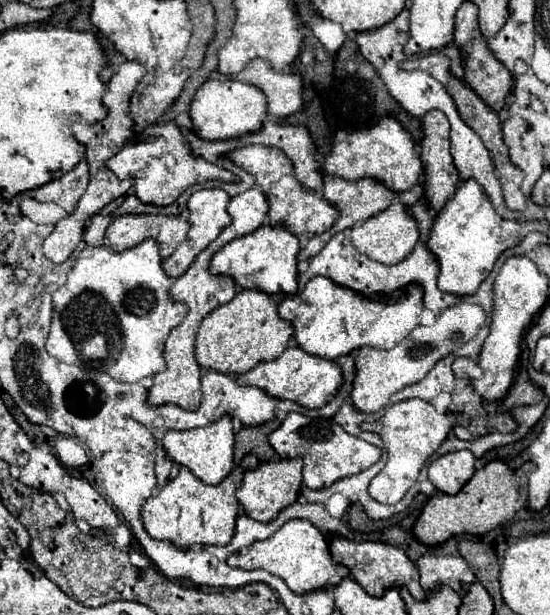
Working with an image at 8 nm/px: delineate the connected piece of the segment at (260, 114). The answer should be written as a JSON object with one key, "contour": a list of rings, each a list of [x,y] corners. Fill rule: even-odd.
{"contour":[[[234,79],[206,81],[194,93],[194,99],[190,103],[190,119],[194,125],[194,133],[202,139],[220,141],[240,137],[244,133],[260,129],[262,121],[266,119],[266,97],[258,87]]]}

